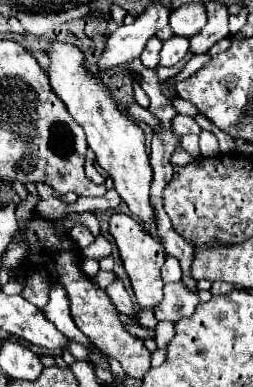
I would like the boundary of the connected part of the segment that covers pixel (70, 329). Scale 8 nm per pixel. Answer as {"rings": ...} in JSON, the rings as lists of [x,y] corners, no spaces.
{"rings":[[[54,284],[52,292],[50,292],[50,302],[46,304],[46,308],[42,310],[46,314],[46,318],[52,320],[52,324],[68,338],[82,342],[86,348],[90,346],[90,340],[76,328],[72,314],[70,314],[70,300],[68,300],[68,292],[62,284]]]}

